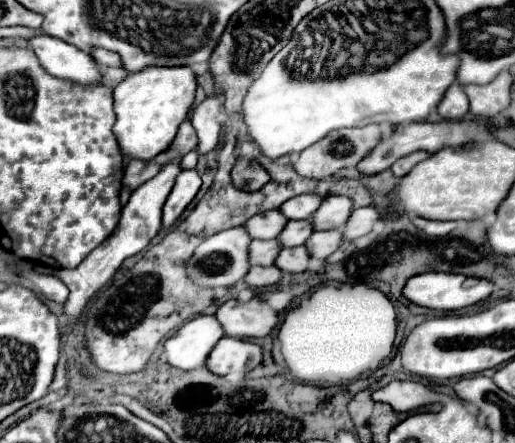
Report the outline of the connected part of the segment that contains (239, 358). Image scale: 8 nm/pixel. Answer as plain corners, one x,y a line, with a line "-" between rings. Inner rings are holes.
223,337
217,343
217,347
211,351
207,369
213,371
215,375
227,375
233,371
247,373
255,369
261,361
263,361
263,353
259,345
235,337

